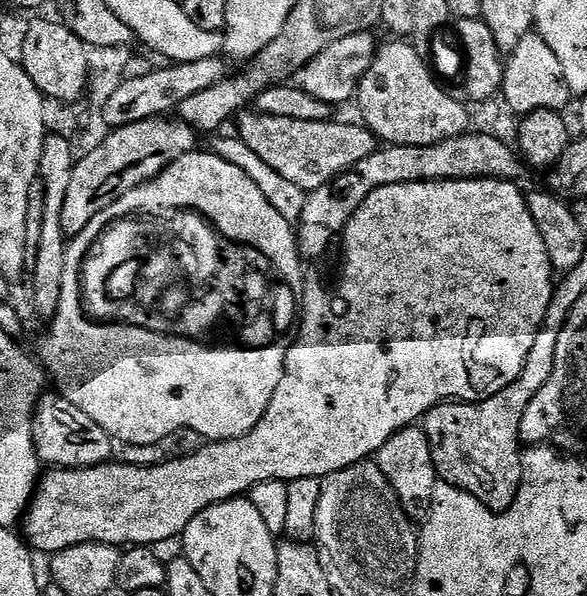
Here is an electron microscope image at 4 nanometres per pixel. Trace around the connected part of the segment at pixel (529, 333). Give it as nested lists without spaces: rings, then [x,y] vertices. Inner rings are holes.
[[[480,177],[477,181],[416,181],[402,185],[384,185],[367,195],[359,211],[355,211],[353,218],[345,224],[345,262],[341,265],[341,282],[337,285],[337,293],[328,289],[317,277],[304,278],[299,294],[301,334],[298,335],[297,342],[295,337],[289,350],[285,352],[283,379],[279,379],[279,387],[275,387],[275,395],[271,395],[271,403],[257,426],[242,437],[210,441],[202,444],[202,449],[195,450],[190,457],[177,457],[174,461],[161,461],[158,465],[106,463],[82,469],[50,468],[38,480],[37,492],[33,494],[23,518],[24,540],[38,554],[41,552],[46,555],[92,541],[118,547],[157,547],[160,541],[169,541],[172,537],[173,540],[180,538],[187,523],[191,523],[191,519],[195,519],[195,515],[199,515],[199,511],[203,511],[208,505],[248,494],[264,481],[288,483],[304,477],[327,478],[335,471],[343,471],[355,463],[372,458],[383,447],[383,443],[391,439],[391,435],[420,422],[435,406],[442,403],[483,401],[486,397],[503,391],[503,387],[515,383],[515,379],[519,379],[519,375],[525,370],[527,351],[531,351],[535,335],[541,330],[541,324],[547,315],[547,307],[551,303],[555,288],[555,270],[547,255],[543,235],[539,235],[539,227],[535,227],[535,219],[531,219],[526,194],[521,194],[513,184],[512,180],[495,177]]]

